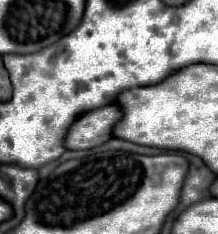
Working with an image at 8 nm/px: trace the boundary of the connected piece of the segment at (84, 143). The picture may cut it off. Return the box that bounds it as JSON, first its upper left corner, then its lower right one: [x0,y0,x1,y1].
[65,105,123,149]

